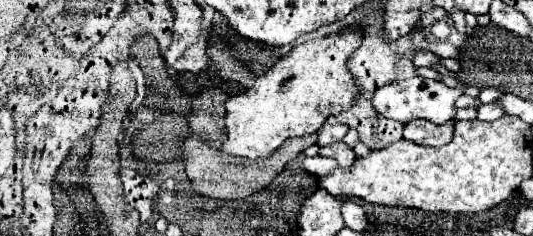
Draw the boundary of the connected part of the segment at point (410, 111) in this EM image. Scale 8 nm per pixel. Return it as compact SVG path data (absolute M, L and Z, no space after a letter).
M412 77L412 79L394 81L394 83L378 89L372 97L372 105L380 115L402 121L402 123L408 123L414 119L428 119L434 123L446 123L446 121L454 121L456 111L458 111L456 100L460 95L462 95L460 88L446 87L442 81Z

